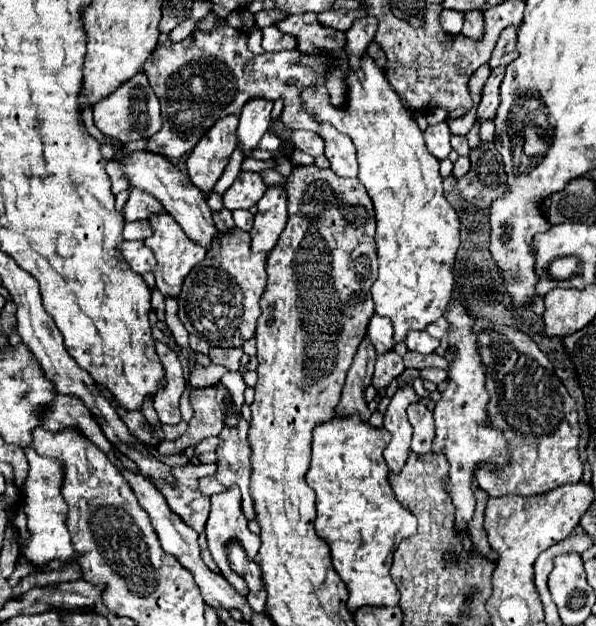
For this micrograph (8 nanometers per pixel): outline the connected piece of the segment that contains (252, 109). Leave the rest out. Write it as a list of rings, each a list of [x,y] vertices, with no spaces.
[[[255,97],[243,107],[243,111],[239,115],[237,141],[243,147],[245,157],[257,147],[259,139],[269,129],[271,109],[273,109],[273,101],[267,101],[263,97]]]

